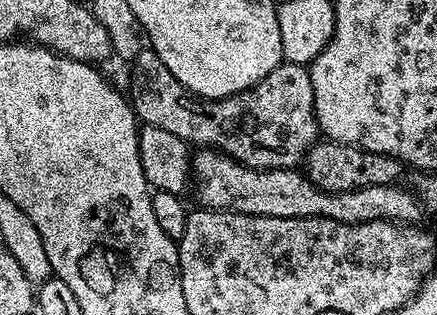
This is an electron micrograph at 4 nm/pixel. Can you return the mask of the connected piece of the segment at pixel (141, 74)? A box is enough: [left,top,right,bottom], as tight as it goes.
[129,47,320,169]

